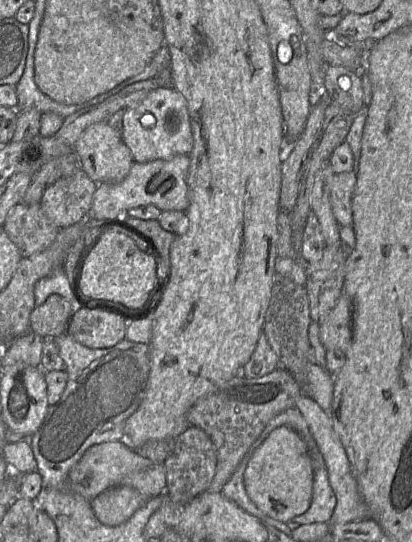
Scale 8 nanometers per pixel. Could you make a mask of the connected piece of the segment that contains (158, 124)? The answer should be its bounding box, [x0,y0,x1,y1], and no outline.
[121,87,193,163]

